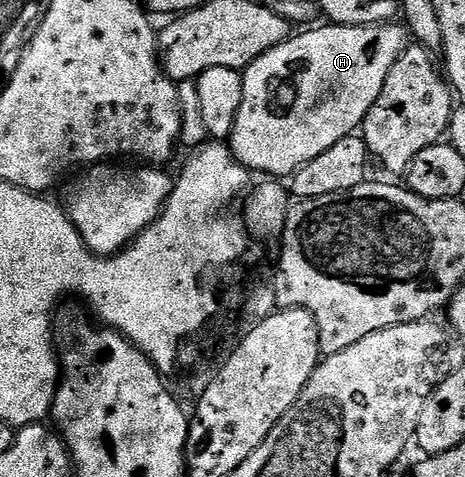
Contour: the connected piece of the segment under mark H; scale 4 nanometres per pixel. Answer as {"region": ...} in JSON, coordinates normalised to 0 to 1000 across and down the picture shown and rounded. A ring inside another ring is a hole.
{"region":[[[712,46],[699,52],[699,59],[671,55],[639,65],[645,67],[639,75],[637,69],[622,73],[617,84],[523,145],[520,222],[512,222],[495,308],[512,342],[544,363],[570,361],[576,373],[626,371],[658,340],[675,340],[684,323],[701,323],[718,298],[735,298],[735,289],[759,283],[781,262],[796,222],[813,214],[830,155],[839,155],[847,130],[873,99],[871,61],[852,46],[794,59]]]}

